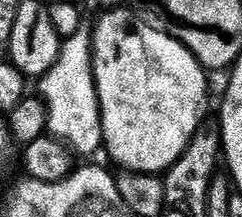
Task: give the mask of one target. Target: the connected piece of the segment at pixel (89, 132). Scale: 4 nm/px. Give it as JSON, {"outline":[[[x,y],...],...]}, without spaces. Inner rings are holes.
{"outline":[[[80,26],[74,36],[61,43],[54,68],[37,81],[37,93],[48,109],[47,133],[65,142],[78,156],[92,156],[103,147],[104,129],[101,126],[100,98],[92,66],[93,27]]]}

